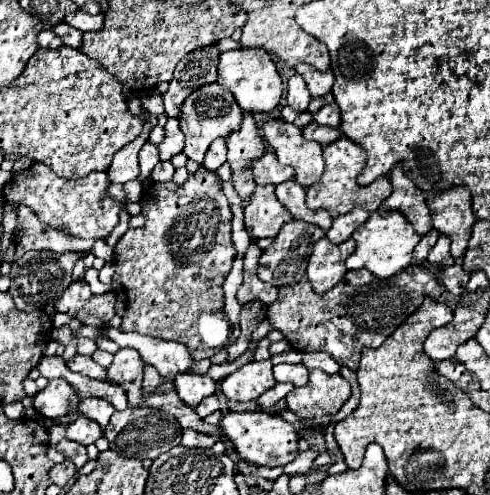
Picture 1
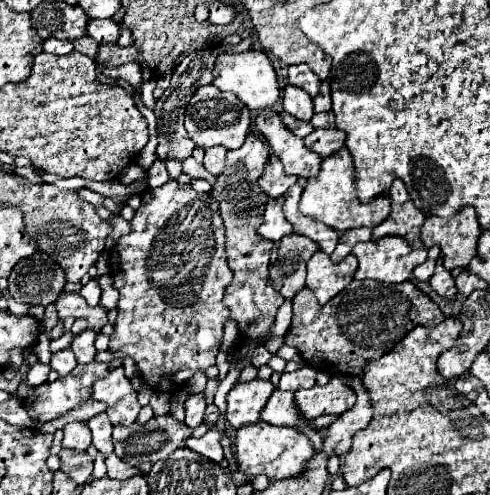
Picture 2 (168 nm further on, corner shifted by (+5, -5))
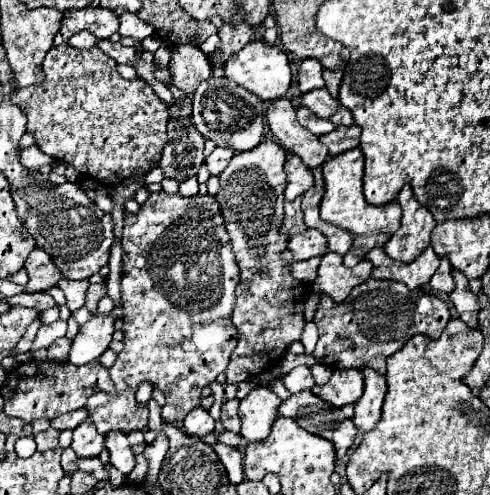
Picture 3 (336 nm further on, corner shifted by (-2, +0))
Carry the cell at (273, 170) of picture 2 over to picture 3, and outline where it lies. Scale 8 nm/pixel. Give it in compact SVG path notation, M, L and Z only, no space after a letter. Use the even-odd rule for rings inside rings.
M291 156L285 162L285 172L287 172L287 188L285 188L285 200L295 200L301 196L307 188L313 184L311 170L303 166L303 162L297 156Z

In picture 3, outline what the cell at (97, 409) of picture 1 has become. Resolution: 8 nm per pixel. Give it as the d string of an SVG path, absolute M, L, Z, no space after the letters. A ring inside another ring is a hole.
M111 430L105 436L105 448L111 454L111 464L119 472L123 472L127 476L133 470L133 466L135 466L135 456L131 452L131 446L127 442L127 436L123 432L119 432L119 430Z

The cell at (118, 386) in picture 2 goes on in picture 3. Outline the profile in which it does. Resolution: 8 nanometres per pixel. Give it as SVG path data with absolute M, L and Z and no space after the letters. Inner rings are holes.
M125 388L121 392L95 392L85 404L89 410L89 418L97 426L97 430L105 436L111 430L131 432L147 426L149 412L135 400L135 392Z

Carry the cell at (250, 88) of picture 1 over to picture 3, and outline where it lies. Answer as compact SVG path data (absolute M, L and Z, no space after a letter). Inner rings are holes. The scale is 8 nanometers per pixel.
M251 40L239 52L229 56L229 60L225 62L225 78L247 88L261 100L281 98L291 86L291 70L289 70L287 56L277 46L271 46L261 40Z

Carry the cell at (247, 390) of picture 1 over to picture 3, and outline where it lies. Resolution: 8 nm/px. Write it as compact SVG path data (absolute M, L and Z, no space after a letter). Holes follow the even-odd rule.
M267 386L253 388L241 402L239 402L239 418L243 422L241 436L247 442L265 440L269 436L271 424L277 418L277 408L281 400L275 392Z

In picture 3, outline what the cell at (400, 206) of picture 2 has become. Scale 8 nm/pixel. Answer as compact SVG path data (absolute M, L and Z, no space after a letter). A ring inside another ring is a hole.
M409 184L401 188L397 202L403 208L401 226L383 248L389 258L411 262L429 246L431 230L435 228L435 218L415 200Z

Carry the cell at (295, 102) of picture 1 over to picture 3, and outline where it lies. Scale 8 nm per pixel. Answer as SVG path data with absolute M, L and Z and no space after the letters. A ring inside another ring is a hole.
M317 88L317 90L305 92L301 96L301 106L311 110L317 118L329 118L333 112L337 112L339 102L335 98L331 98L325 88Z

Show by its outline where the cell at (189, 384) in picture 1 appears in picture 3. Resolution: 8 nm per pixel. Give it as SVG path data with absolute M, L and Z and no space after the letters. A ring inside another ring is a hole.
M197 406L185 416L183 426L185 426L185 432L191 434L191 436L205 436L205 434L213 432L215 420L211 418L211 414L205 408Z

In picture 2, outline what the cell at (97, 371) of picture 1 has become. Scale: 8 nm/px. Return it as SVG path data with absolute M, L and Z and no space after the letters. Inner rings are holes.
M62 349L62 351L54 353L52 355L52 361L50 361L50 367L54 371L58 371L60 375L68 375L76 365L78 363L76 363L76 357L74 357L72 349Z

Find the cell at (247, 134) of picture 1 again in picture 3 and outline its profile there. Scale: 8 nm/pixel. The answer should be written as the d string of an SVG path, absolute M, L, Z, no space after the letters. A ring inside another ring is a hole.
M267 138L253 150L237 152L229 166L219 174L221 188L215 198L221 206L233 254L241 270L241 282L237 284L237 302L233 310L237 346L225 370L229 384L239 384L277 364L285 354L287 344L301 338L305 324L305 286L301 286L301 282L289 274L289 270L283 266L285 262L281 260L281 252L287 248L287 236L279 232L285 202L283 190L287 184L283 164L285 150Z

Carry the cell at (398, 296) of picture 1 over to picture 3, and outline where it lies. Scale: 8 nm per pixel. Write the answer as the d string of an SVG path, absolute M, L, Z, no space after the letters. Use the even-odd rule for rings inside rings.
M367 278L351 290L345 302L327 306L327 296L321 296L313 322L319 328L319 342L313 356L319 364L337 368L373 368L385 374L385 360L395 354L415 334L439 338L449 322L449 308L443 300L425 294L421 288L409 290L403 282Z

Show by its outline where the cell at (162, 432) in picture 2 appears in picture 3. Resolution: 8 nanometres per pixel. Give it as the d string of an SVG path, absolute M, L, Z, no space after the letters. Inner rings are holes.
M141 430L129 432L127 438L129 438L129 444L131 444L133 454L141 454L141 452L145 450L145 438L143 438L143 432L141 432Z

